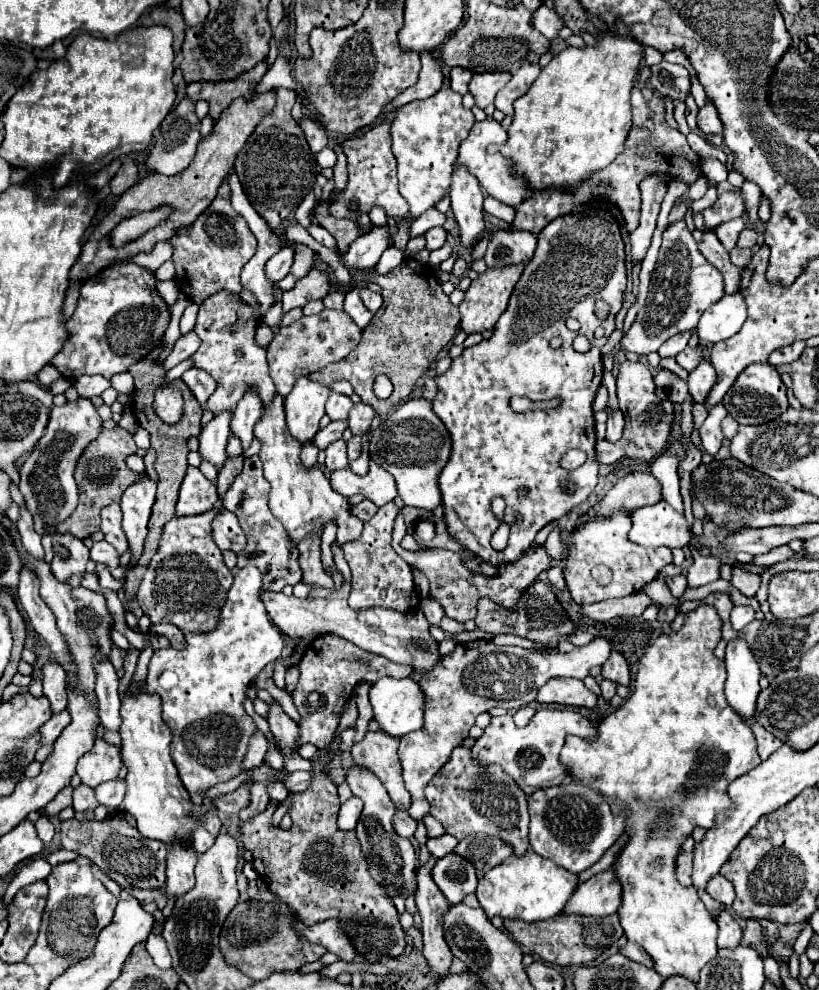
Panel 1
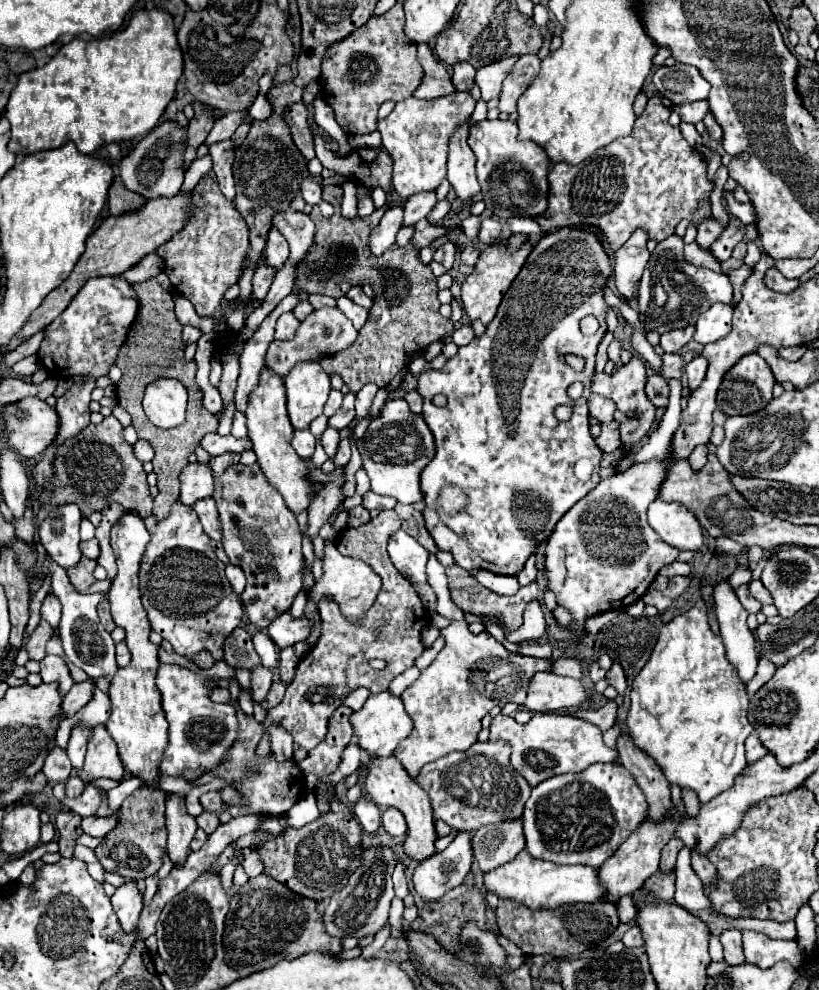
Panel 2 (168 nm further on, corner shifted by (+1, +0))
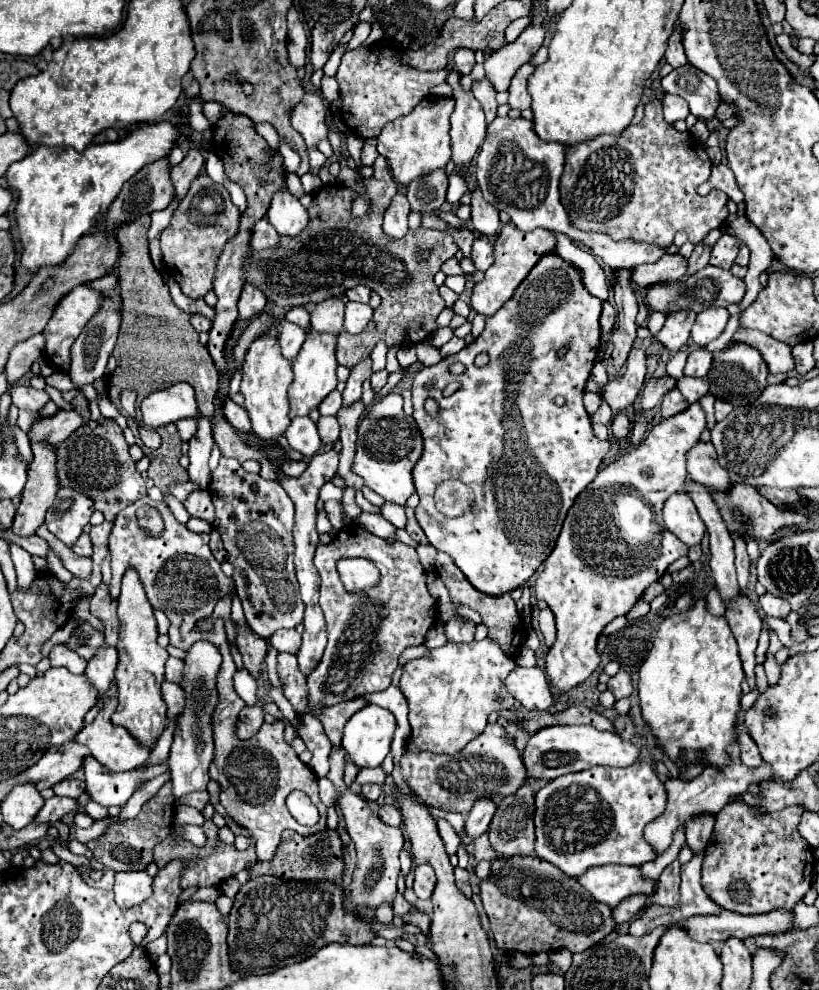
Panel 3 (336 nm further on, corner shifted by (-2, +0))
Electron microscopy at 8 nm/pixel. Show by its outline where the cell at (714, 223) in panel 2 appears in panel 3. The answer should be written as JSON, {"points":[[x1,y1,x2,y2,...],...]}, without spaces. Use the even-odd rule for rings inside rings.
{"points":[[697,244,697,246,695,246,695,250,693,250,693,254,691,254,691,258,689,258,687,274,685,274,683,278,679,278,679,282,683,284,687,276,691,276,691,274,695,274,697,270,705,268,705,266,709,264,709,256,711,256,711,246,703,246,703,244]]}

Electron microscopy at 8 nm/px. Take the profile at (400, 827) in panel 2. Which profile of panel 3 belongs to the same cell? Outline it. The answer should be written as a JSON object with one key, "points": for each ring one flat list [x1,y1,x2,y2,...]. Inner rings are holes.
{"points":[[383,804,383,806,379,808,379,818,381,818,385,824,389,824,389,826,401,824,401,812,399,812,399,808,393,806,393,804]]}

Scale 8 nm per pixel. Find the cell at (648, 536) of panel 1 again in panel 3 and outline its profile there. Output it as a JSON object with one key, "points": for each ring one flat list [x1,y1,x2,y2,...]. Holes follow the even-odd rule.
{"points":[[683,492,669,496,663,508,663,520,665,528,673,532,677,538,681,538,683,544,695,546,703,540,705,524,701,524,695,504]]}

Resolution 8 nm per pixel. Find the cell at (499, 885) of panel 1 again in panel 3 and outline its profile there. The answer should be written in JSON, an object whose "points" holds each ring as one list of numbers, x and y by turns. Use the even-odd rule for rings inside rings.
{"points":[[597,866,585,872,585,876,579,876,579,882,611,908,629,896,653,896,659,884,657,880,643,876,635,866]]}

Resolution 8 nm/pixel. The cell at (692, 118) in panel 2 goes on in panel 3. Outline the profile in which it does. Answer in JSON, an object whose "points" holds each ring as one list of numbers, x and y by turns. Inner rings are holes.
{"points":[[665,94,663,96,663,114,665,114,665,122,673,124,677,120,685,120,689,114,689,108,685,104,685,100,681,100,681,96,673,96,673,94]]}

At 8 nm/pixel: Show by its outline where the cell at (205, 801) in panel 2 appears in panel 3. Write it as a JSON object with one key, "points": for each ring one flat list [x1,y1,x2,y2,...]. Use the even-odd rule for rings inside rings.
{"points":[[189,792,189,794,181,796,181,800,179,800,179,804,193,806,193,808,197,808,197,810,203,810,207,802,209,802,209,794,207,794,207,792]]}

